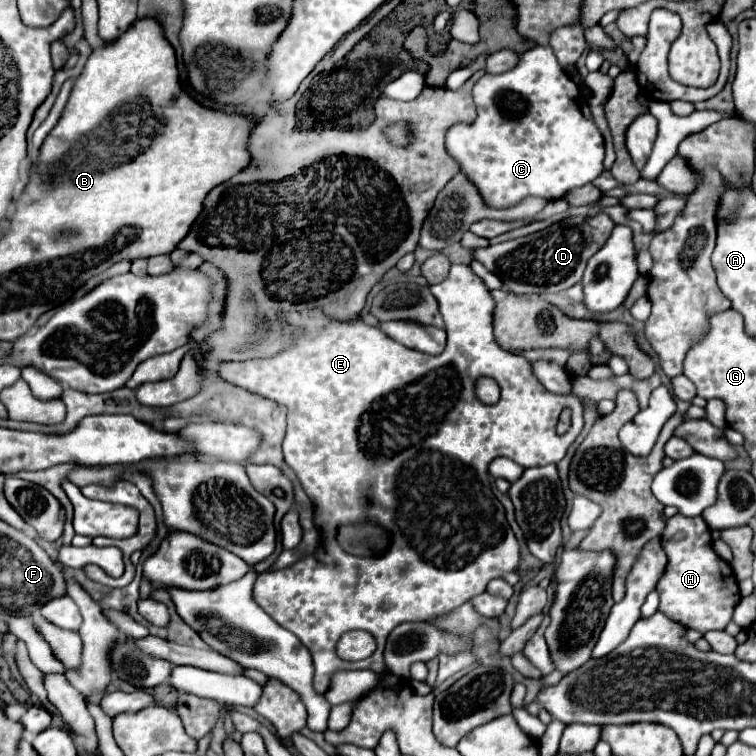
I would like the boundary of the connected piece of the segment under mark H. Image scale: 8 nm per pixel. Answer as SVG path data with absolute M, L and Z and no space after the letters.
M677 513L665 521L665 529L661 531L661 547L667 553L667 567L657 583L657 593L661 597L659 609L669 619L699 633L725 629L741 599L731 565L713 551L711 543L711 529L703 517L683 517Z

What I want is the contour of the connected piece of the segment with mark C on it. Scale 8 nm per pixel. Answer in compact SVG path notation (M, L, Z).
M535 45L533 49L525 51L523 55L519 55L519 63L501 73L501 75L483 75L475 87L473 87L473 101L475 101L475 107L477 107L477 117L473 123L457 123L453 125L449 131L447 131L447 139L445 139L445 147L451 155L451 159L455 159L459 163L459 169L461 173L465 173L469 177L469 181L477 187L479 195L485 199L485 203L493 209L505 209L505 207L513 207L517 205L521 199L525 197L541 197L541 199L547 199L547 201L553 201L553 199L561 199L567 191L575 189L575 187L583 187L585 183L591 183L595 177L601 175L603 171L603 137L599 133L599 129L595 127L593 123L593 117L591 117L591 111L589 111L589 105L587 101L583 99L581 91L579 91L579 85L575 85L571 81L571 77L559 67L557 59L555 59L555 53L551 47L543 47L543 45Z

